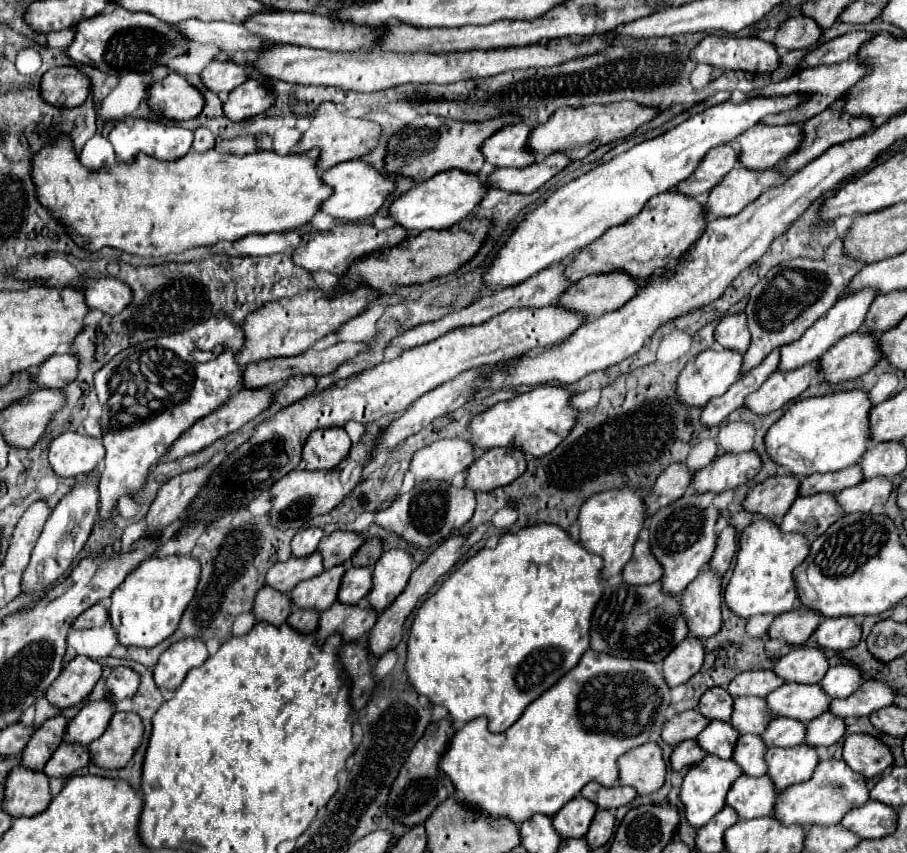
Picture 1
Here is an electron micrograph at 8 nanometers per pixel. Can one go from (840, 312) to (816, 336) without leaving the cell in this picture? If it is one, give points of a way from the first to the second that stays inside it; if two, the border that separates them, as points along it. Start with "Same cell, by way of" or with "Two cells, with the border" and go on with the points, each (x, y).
Same cell, by way of (830, 328)

